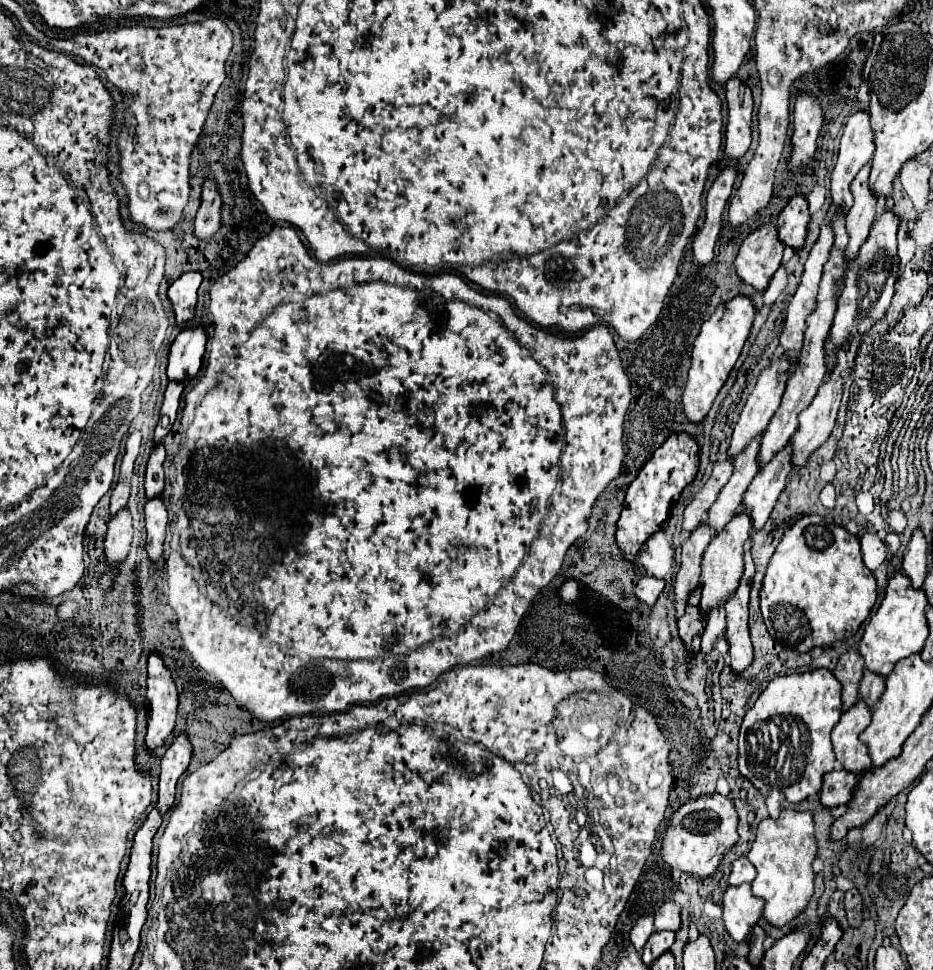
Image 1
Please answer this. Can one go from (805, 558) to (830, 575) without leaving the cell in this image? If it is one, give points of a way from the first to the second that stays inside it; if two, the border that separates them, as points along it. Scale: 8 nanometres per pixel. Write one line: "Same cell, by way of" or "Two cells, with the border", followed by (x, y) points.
Same cell, by way of (821, 566)

